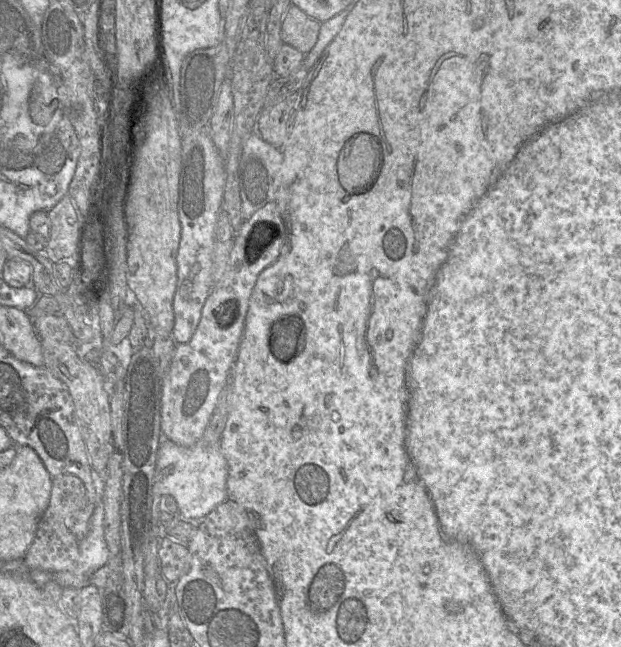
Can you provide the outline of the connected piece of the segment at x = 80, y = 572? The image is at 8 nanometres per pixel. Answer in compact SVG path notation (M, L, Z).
M97 502L90 519L87 536L78 542L79 558L71 571L52 573L52 581L62 588L81 589L89 586L91 575L109 560L109 549L104 535L104 504Z

